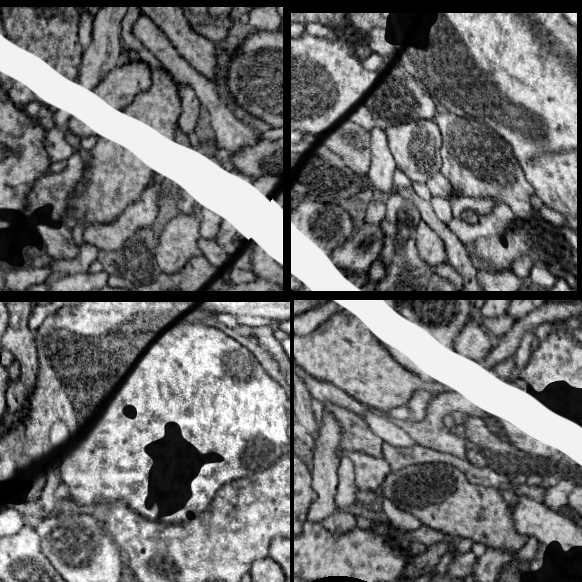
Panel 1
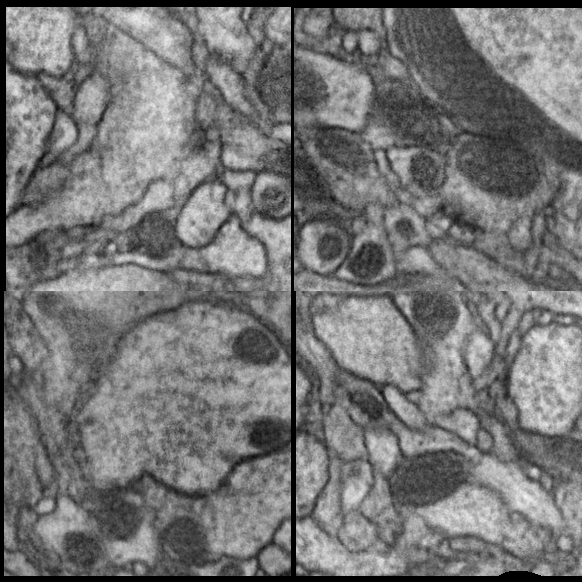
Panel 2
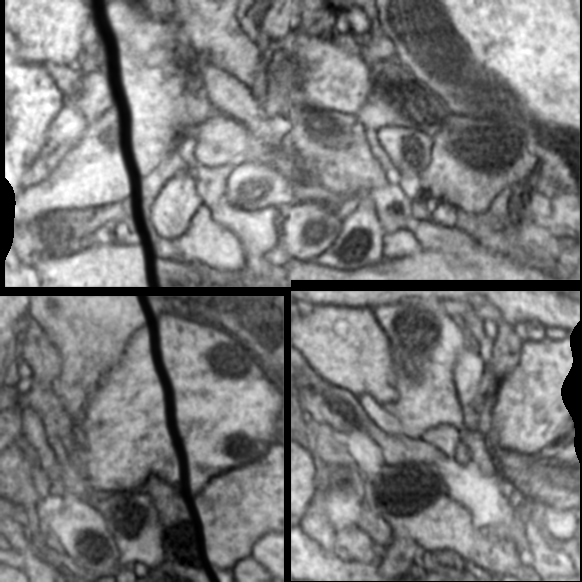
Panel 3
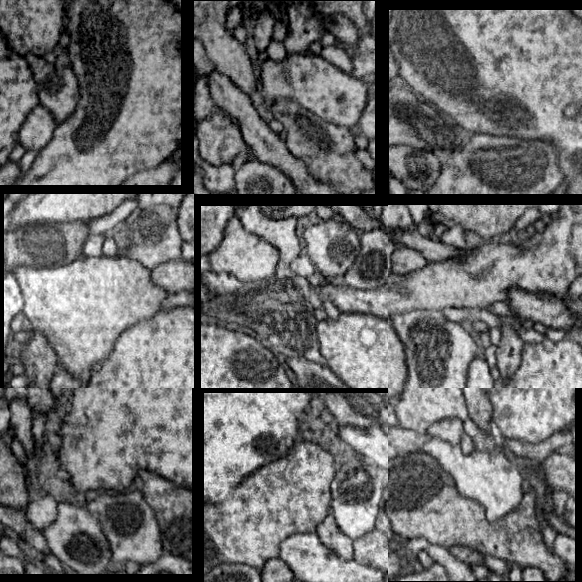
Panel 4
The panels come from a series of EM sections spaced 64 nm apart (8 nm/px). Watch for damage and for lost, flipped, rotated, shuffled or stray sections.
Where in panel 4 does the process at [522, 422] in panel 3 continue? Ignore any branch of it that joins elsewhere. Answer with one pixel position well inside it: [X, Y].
[538, 393]

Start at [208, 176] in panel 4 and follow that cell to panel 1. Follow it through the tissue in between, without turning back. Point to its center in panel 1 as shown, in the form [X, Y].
[216, 256]

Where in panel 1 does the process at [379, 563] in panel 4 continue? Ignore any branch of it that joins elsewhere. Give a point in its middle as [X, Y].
[340, 523]

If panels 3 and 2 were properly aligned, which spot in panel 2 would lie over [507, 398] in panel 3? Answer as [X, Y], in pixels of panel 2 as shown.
[517, 381]

